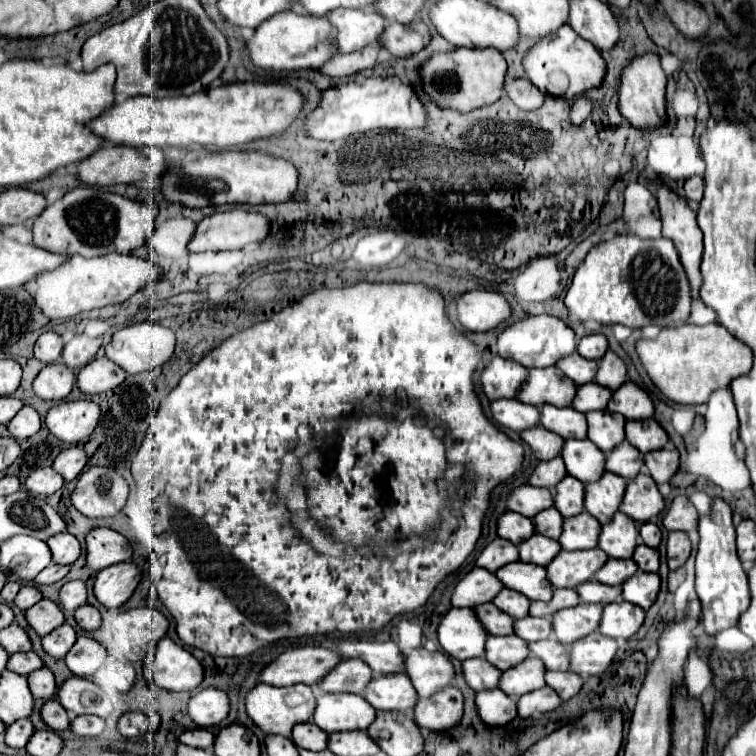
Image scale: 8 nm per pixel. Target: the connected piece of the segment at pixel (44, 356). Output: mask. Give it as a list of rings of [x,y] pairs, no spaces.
[[[46,331],[46,333],[42,333],[38,337],[38,341],[34,345],[34,357],[38,361],[42,361],[42,363],[52,363],[52,361],[56,361],[60,357],[62,347],[64,347],[62,337],[58,333],[54,333],[54,331]]]

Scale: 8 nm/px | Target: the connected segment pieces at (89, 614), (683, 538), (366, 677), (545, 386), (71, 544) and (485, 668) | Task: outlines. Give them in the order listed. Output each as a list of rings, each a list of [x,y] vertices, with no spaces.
[[[84,605],[84,607],[78,607],[74,611],[74,619],[76,623],[84,629],[84,631],[94,631],[100,627],[100,613],[98,609],[94,609],[92,605]]]
[[[672,531],[668,535],[668,543],[666,543],[666,549],[668,549],[668,567],[670,569],[678,569],[686,563],[686,559],[690,557],[690,551],[692,551],[692,543],[688,539],[686,533],[682,531]]]
[[[362,659],[340,661],[324,679],[320,679],[318,689],[328,693],[364,693],[366,683],[372,679],[372,669]]]
[[[556,367],[544,369],[528,369],[528,379],[524,379],[516,399],[528,405],[542,407],[544,403],[566,407],[572,401],[576,385],[562,375]]]
[[[60,533],[60,535],[54,535],[52,539],[46,541],[50,551],[52,551],[52,561],[54,563],[60,563],[60,565],[72,565],[78,555],[80,555],[80,543],[74,535],[70,533]]]
[[[480,657],[464,661],[462,671],[464,671],[464,679],[466,679],[468,687],[474,691],[496,687],[498,677],[500,677],[500,671],[496,667],[492,667],[490,663],[486,663],[486,659],[480,659]]]

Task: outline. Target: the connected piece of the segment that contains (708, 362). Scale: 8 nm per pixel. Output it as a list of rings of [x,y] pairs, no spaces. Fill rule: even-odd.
[[[684,323],[662,329],[656,339],[640,339],[636,343],[636,353],[662,395],[680,405],[706,403],[712,391],[726,389],[736,375],[744,375],[752,367],[752,351],[718,323],[704,327]]]

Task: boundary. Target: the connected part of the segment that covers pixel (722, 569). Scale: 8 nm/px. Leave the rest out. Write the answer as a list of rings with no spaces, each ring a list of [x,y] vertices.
[[[716,497],[712,501],[712,509],[706,515],[700,515],[698,533],[700,533],[700,545],[696,553],[696,593],[702,603],[704,629],[708,635],[716,635],[722,629],[734,627],[738,623],[740,613],[744,613],[750,605],[748,577],[736,555],[732,507],[724,499]]]

